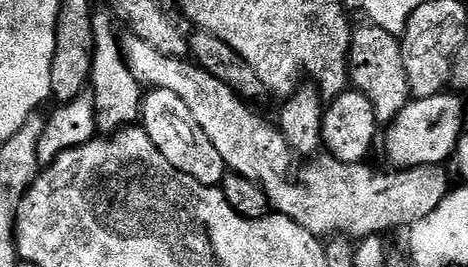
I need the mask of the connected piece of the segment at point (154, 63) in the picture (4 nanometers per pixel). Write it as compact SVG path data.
M126 33L121 38L121 52L125 56L125 63L131 68L131 72L142 87L175 92L175 96L179 96L179 100L187 104L191 116L195 116L195 124L199 124L199 128L207 132L207 140L215 144L215 152L223 156L226 167L232 173L260 186L261 191L269 197L270 207L276 213L295 220L295 224L299 224L307 232L318 236L344 236L349 240L385 236L388 235L388 230L393 230L396 226L403 225L402 227L408 228L423 216L435 212L435 208L439 208L439 204L449 194L450 175L448 173L445 175L441 166L415 166L410 170L384 168L385 170L376 174L369 164L342 164L339 160L328 156L317 156L310 161L314 162L306 170L297 170L296 164L293 163L295 155L289 149L280 129L274 123L272 126L271 123L264 122L253 111L256 109L250 108L244 98L240 98L234 90L227 88L223 80L215 80L215 76L211 76L192 60L163 56L163 52L151 48L151 44L139 40L139 36L134 34Z

